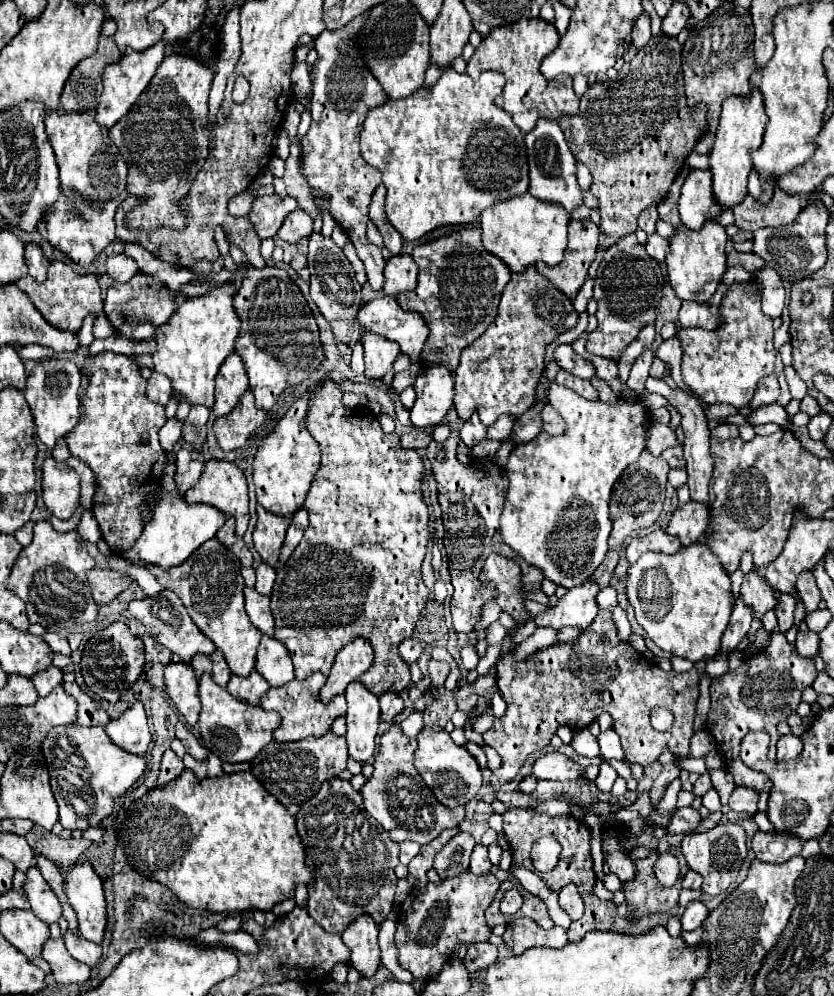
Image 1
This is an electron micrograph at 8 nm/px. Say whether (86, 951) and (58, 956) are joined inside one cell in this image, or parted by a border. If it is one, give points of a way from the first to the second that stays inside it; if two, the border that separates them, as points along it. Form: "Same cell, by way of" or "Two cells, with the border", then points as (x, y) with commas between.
Two cells, with the border (62, 937), (69, 954), (78, 961), (92, 967)

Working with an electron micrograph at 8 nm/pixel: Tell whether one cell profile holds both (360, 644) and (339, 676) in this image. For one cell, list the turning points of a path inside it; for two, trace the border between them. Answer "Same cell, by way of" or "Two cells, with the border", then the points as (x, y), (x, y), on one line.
Same cell, by way of (345, 659)

